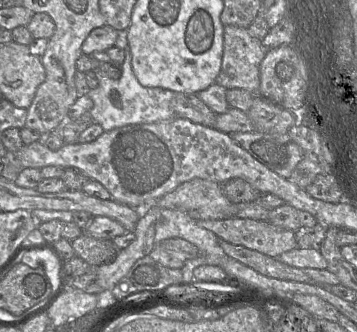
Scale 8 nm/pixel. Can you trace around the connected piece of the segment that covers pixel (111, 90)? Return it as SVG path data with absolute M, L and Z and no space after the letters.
M127 30L118 31L116 45L125 51L121 76L118 79L111 79L103 72L95 72L99 84L87 93L87 96L93 101L93 107L89 112L92 120L101 125L104 131L109 131L131 124L147 124L175 118L171 100L176 92L162 88L144 87L138 82L132 69Z

